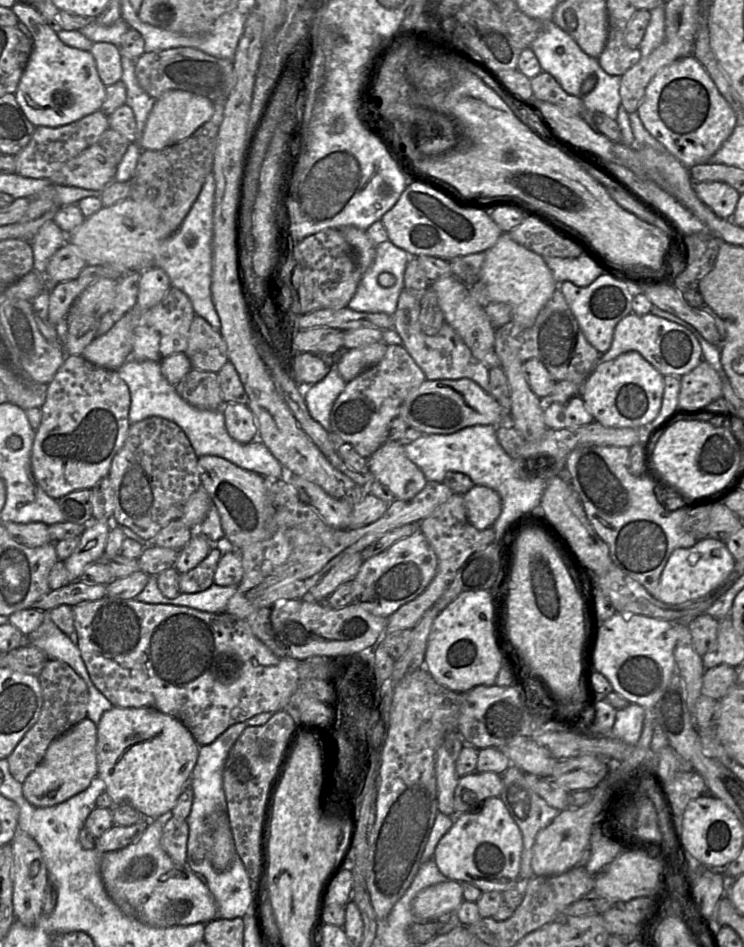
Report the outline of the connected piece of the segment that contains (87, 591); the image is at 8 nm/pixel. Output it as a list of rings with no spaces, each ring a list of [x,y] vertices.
[[[80,580],[59,589],[50,590],[44,597],[32,604],[32,608],[48,612],[59,605],[71,607],[84,602],[99,600],[106,596],[106,585],[88,585]]]

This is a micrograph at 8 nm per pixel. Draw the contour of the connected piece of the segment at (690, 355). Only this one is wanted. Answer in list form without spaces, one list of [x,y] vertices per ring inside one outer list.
[[[630,313],[621,319],[614,328],[610,348],[600,355],[598,363],[611,361],[629,351],[638,352],[663,376],[682,377],[702,360],[701,346],[689,330],[651,313],[644,315]]]

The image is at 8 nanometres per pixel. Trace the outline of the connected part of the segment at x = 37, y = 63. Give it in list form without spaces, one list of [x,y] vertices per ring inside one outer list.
[[[16,1],[11,8],[32,37],[32,52],[14,93],[26,118],[35,126],[58,127],[100,109],[105,85],[99,78],[90,51],[65,45],[32,5]]]

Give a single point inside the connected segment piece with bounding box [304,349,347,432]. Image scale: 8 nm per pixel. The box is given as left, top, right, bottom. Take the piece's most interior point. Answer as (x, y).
(320, 397)

